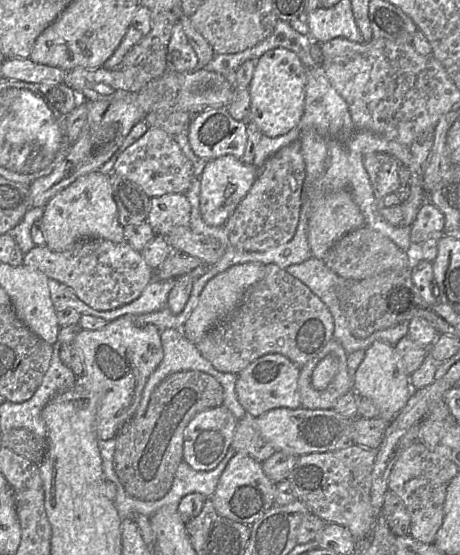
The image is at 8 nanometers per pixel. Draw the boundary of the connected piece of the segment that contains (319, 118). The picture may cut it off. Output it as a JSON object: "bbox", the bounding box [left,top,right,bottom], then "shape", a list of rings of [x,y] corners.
{"bbox":[204,19,414,253],"shape":[[[279,19],[273,32],[255,46],[238,53],[216,54],[204,67],[225,76],[234,76],[238,67],[247,60],[257,60],[268,50],[283,47],[299,57],[306,71],[304,113],[300,123],[288,133],[271,138],[262,135],[256,149],[253,164],[261,170],[265,161],[279,149],[299,139],[301,151],[305,162],[305,179],[307,183],[316,183],[326,192],[347,190],[360,208],[365,226],[376,230],[392,240],[401,250],[414,253],[410,239],[410,227],[393,226],[387,223],[379,213],[380,202],[375,198],[368,173],[363,166],[361,153],[348,148],[348,141],[356,128],[352,122],[348,104],[329,82],[322,66],[316,62],[310,52],[311,45],[316,43],[310,35],[303,35],[292,28],[290,23]]]}

